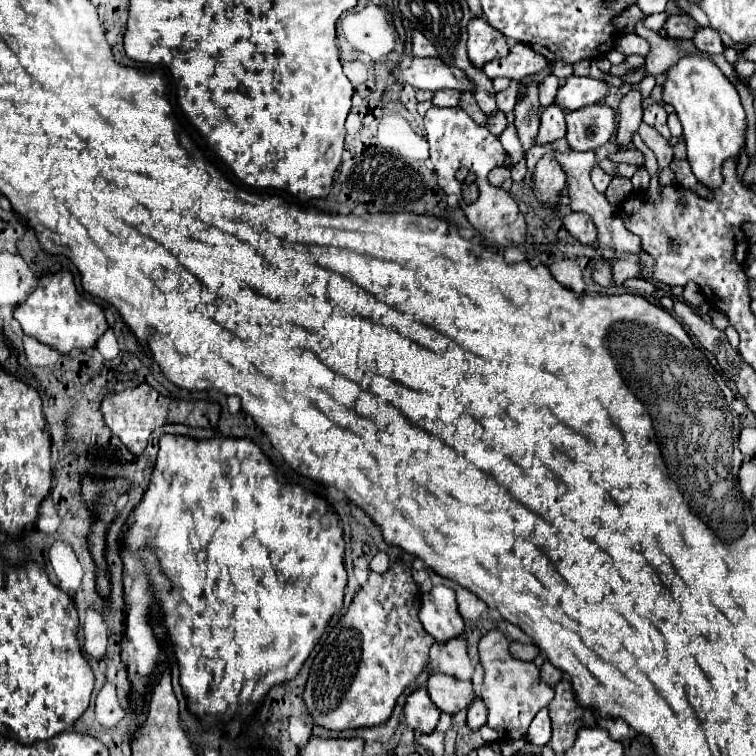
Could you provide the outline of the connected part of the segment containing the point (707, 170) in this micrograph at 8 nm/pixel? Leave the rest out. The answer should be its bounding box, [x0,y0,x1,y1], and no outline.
[664,55,746,189]

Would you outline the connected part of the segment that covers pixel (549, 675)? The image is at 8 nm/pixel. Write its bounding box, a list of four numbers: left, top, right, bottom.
[540,661,562,685]

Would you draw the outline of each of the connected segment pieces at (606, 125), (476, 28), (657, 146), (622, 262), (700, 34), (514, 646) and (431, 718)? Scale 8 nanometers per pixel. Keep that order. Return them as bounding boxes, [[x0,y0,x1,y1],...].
[[566,105,616,151],[468,17,508,69],[638,123,672,171],[612,257,638,285],[694,27,724,53],[510,643,538,661],[404,687,440,735]]

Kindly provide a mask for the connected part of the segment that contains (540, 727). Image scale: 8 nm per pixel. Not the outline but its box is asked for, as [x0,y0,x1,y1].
[528,709,550,745]

